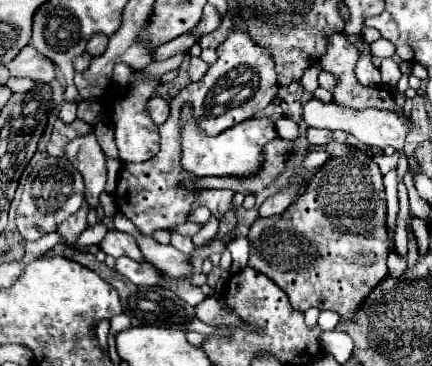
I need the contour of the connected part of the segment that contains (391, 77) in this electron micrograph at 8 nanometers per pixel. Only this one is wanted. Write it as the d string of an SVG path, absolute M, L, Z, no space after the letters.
M382 59L380 63L380 73L382 73L382 85L388 87L390 91L394 91L398 79L400 79L400 67L392 61L392 59Z

